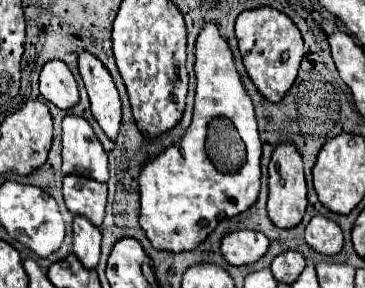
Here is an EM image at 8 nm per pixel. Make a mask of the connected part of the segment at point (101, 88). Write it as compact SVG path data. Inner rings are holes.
M80 53L78 59L80 65L80 75L84 79L90 105L92 105L92 115L106 133L108 139L116 139L120 131L120 119L122 119L122 109L120 109L120 97L118 89L108 73L108 69L90 53Z

